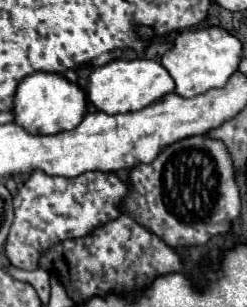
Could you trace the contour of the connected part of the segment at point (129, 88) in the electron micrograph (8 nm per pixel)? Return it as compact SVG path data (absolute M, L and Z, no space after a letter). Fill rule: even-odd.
M133 59L133 61L111 61L103 67L93 69L93 73L89 75L87 81L87 99L89 103L93 103L99 111L103 113L129 113L129 111L139 111L155 101L159 101L161 97L165 97L167 93L171 93L175 89L175 83L171 79L171 75L163 69L161 63L151 61L151 59Z

